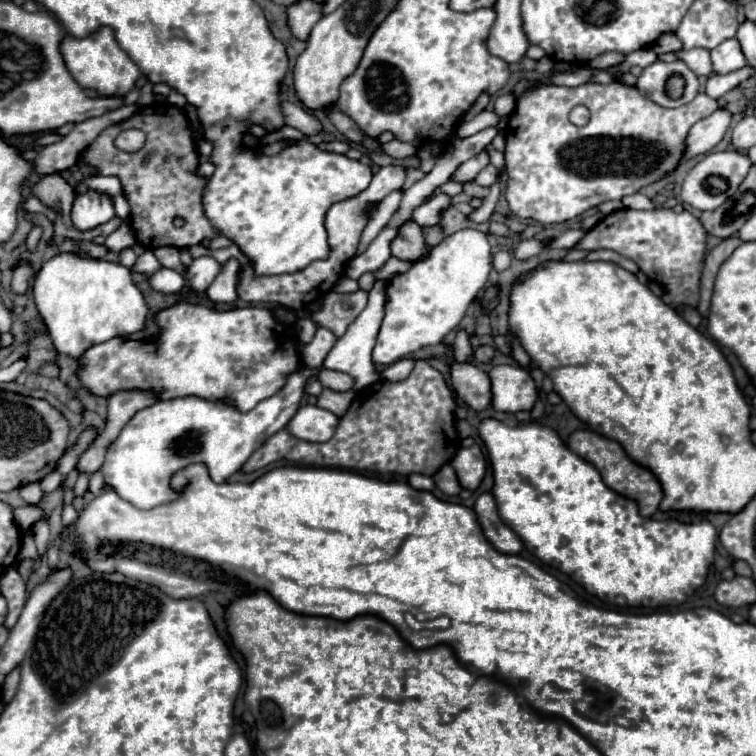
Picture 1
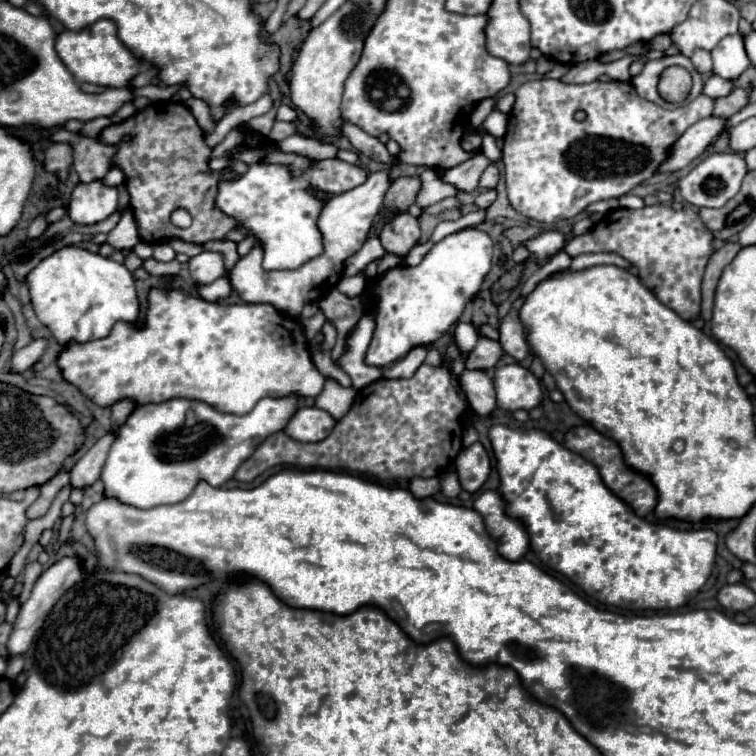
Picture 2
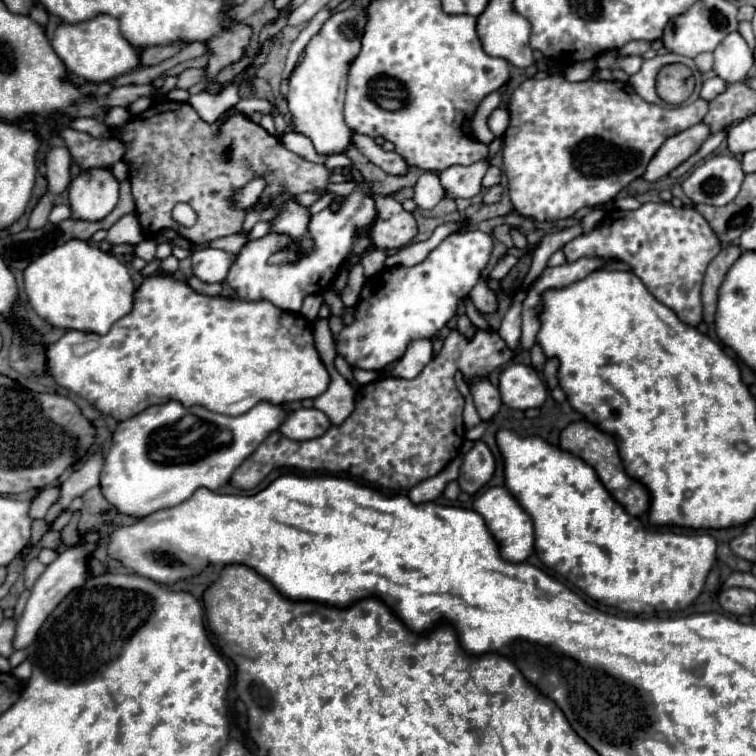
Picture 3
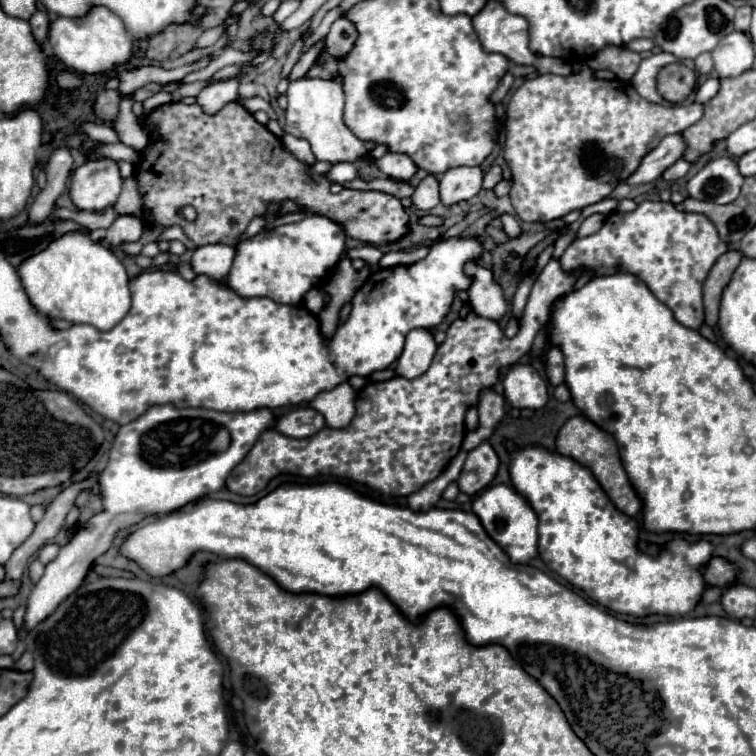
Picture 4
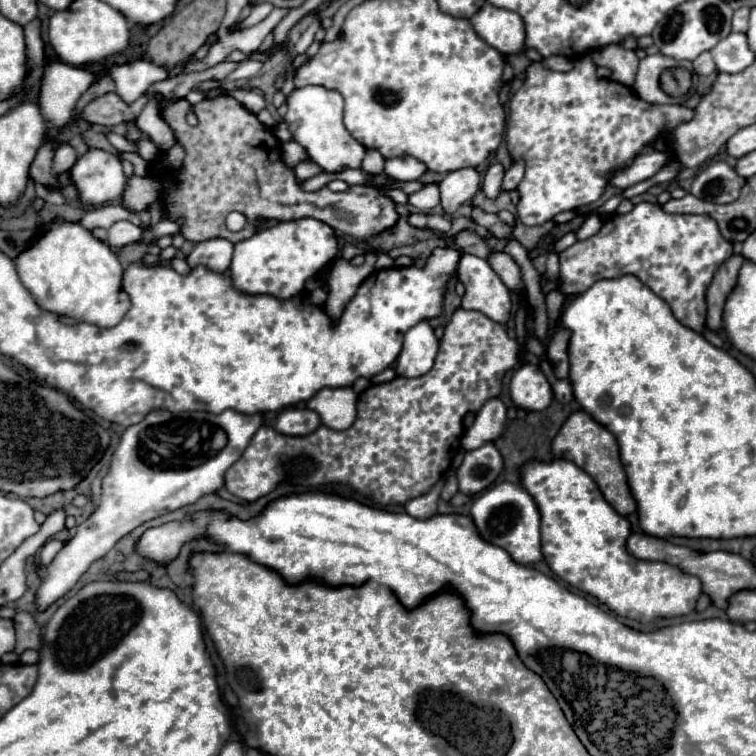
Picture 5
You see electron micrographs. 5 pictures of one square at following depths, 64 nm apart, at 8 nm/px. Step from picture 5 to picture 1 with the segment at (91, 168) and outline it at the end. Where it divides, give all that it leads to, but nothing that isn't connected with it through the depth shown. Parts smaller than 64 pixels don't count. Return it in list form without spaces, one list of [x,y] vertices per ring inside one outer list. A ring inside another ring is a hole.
[[[88,190],[86,194],[76,196],[72,206],[72,224],[80,232],[106,224],[110,218],[114,218],[114,206],[108,196],[98,194],[94,190]]]

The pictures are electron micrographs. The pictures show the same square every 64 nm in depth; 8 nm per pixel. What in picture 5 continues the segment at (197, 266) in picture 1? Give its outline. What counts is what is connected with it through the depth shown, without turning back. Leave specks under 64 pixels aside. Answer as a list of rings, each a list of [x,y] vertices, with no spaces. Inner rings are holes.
[[[216,238],[216,240],[206,240],[198,242],[192,250],[192,254],[186,258],[192,268],[196,266],[206,266],[212,272],[224,274],[230,268],[234,246],[228,240]]]

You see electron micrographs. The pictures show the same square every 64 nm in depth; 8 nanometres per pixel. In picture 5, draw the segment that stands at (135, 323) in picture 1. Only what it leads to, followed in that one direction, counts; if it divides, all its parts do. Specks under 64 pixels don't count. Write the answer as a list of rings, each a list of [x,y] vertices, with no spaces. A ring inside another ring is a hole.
[[[54,222],[48,232],[36,238],[34,244],[14,260],[14,264],[22,284],[42,310],[100,328],[112,328],[130,308],[130,298],[122,288],[124,268],[118,256],[78,222]]]

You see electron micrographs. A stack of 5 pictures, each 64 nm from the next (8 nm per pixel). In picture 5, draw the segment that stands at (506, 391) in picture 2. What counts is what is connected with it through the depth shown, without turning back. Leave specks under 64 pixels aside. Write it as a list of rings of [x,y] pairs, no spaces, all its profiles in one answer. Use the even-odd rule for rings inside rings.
[[[524,364],[512,374],[508,394],[518,408],[526,410],[544,410],[552,400],[550,382],[534,364]]]

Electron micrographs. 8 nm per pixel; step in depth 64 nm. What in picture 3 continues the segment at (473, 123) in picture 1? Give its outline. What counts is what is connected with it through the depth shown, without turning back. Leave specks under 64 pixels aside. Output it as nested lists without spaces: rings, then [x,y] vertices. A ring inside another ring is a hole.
[[[503,108],[495,109],[489,116],[487,125],[495,137],[502,137],[509,126],[508,111]]]

